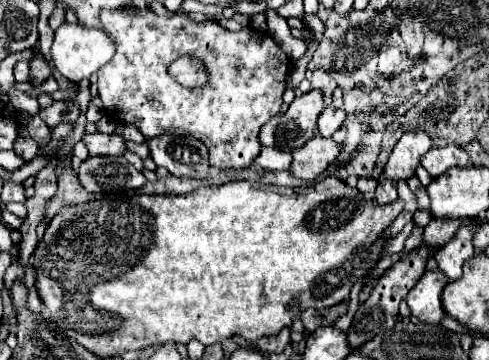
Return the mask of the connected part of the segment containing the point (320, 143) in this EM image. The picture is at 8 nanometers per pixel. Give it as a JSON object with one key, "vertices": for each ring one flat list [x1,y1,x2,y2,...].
{"vertices":[[314,136,310,142,306,142,300,150,294,150,294,162,292,162,292,174,302,180,314,180,322,172,328,170,340,156,340,142,332,138]]}

